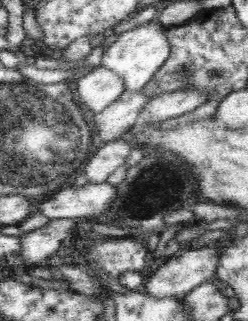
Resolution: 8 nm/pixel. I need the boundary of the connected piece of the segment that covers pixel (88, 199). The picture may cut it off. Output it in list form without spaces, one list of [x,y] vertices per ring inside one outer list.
[[[86,182],[81,187],[61,186],[51,197],[41,199],[39,213],[51,219],[73,219],[103,215],[111,209],[115,186],[107,183]]]

